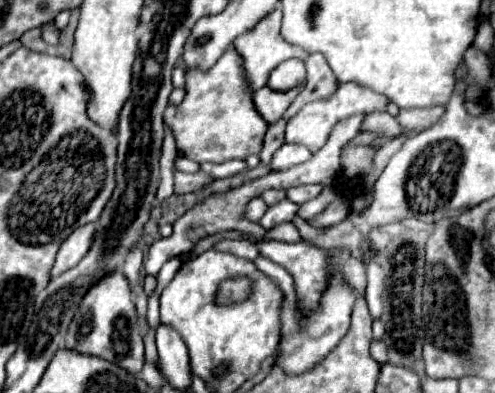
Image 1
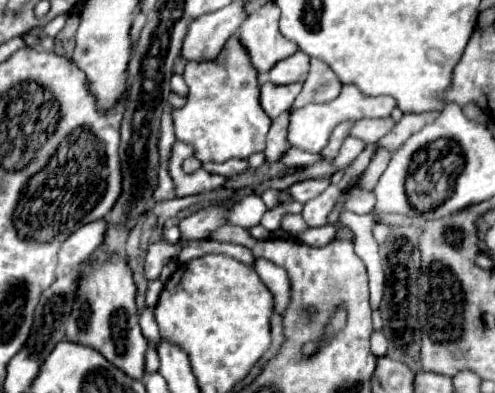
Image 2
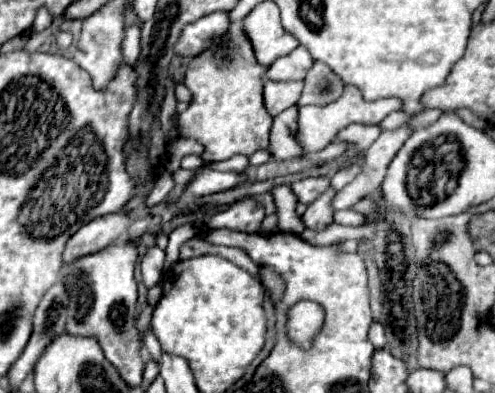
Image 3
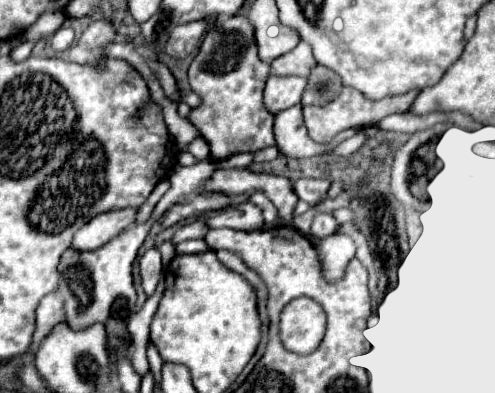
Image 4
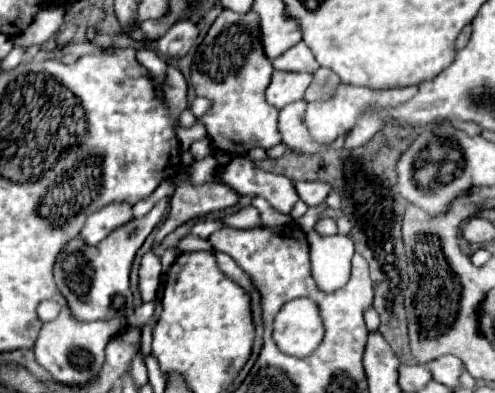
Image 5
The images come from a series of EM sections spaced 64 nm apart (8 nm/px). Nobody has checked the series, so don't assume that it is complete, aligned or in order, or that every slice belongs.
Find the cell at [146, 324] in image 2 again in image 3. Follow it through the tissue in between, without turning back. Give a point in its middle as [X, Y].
[153, 345]

